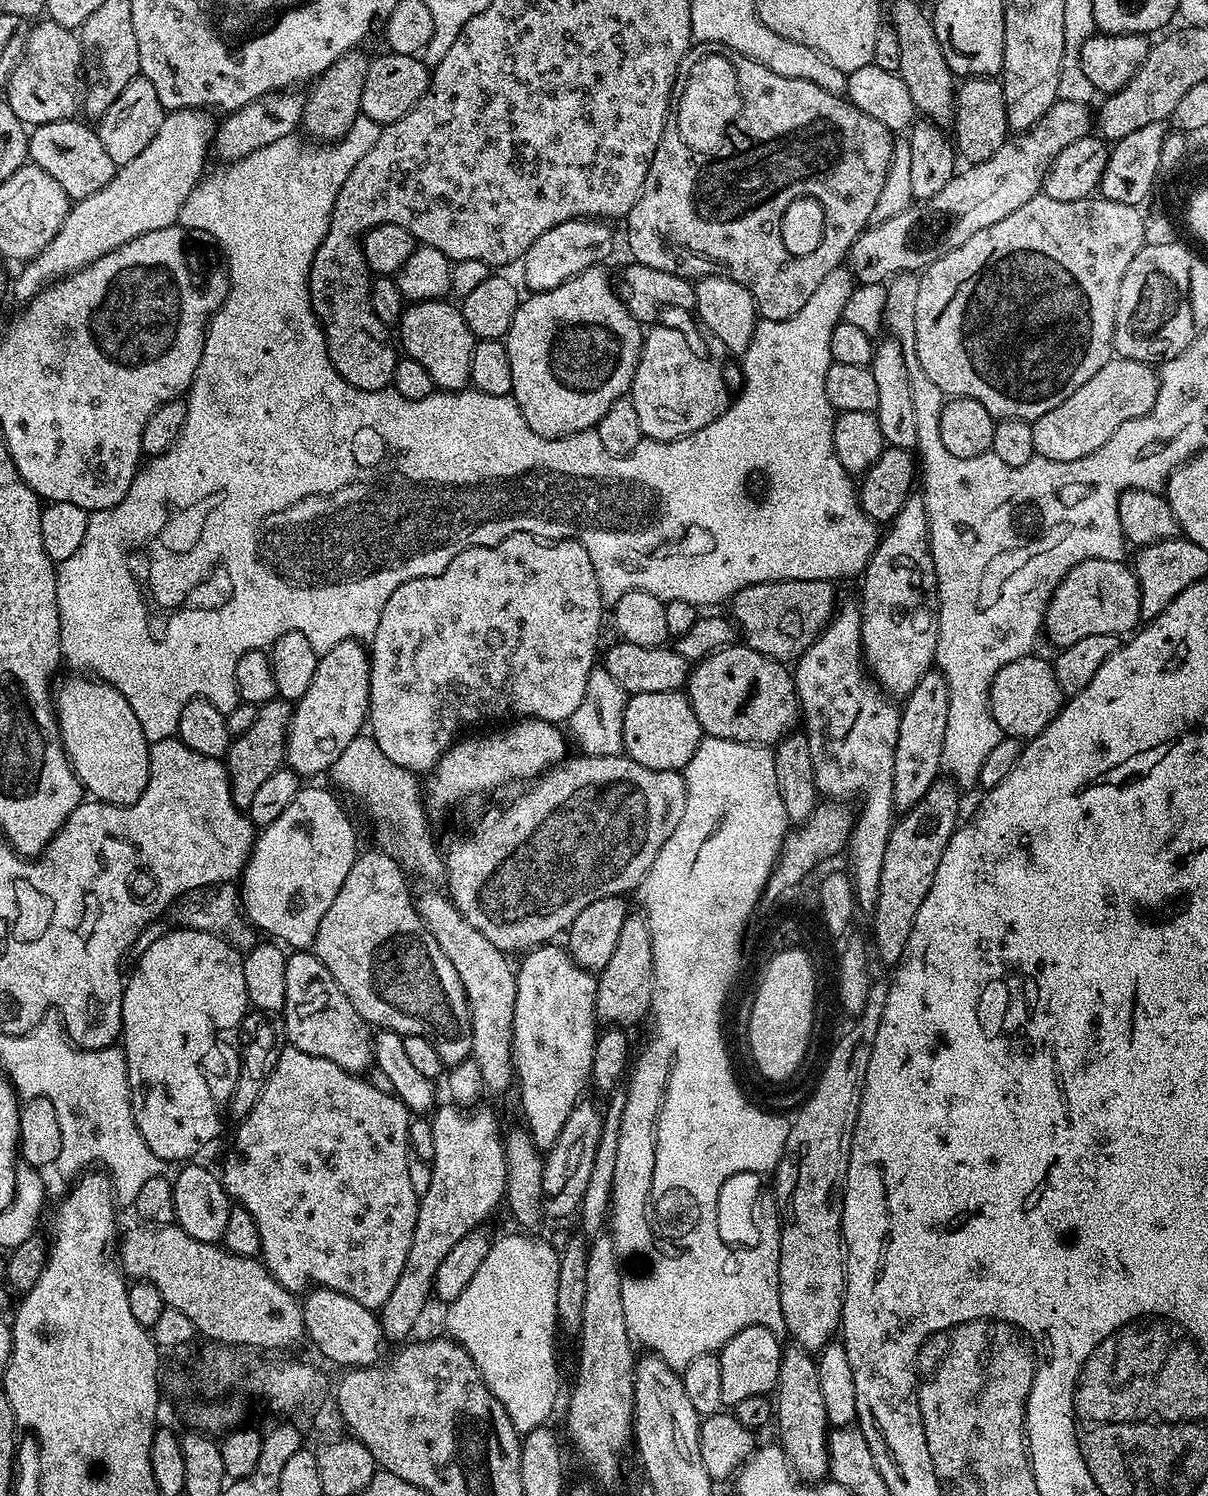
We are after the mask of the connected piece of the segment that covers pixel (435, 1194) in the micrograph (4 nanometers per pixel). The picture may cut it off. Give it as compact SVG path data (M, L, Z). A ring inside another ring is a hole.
M460 1106L437 1107L431 1113L432 1119L432 1173L428 1176L428 1189L423 1189L418 1203L420 1209L416 1215L414 1238L410 1242L410 1254L406 1254L406 1266L402 1266L402 1274L398 1274L398 1282L390 1298L378 1310L380 1328L384 1332L385 1341L400 1340L404 1342L416 1328L416 1323L424 1316L424 1307L428 1299L433 1299L432 1283L438 1274L438 1266L442 1266L442 1258L466 1238L466 1234L477 1231L483 1220L492 1216L492 1211L505 1199L507 1186L507 1164L504 1157L504 1141L500 1124L496 1116L488 1108L473 1107L465 1110Z

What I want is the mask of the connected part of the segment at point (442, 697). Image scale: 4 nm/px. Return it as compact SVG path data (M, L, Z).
M515 532L494 546L482 546L481 548L467 548L466 550L462 550L462 554L458 554L458 558L454 558L454 562L450 562L450 566L446 566L446 570L442 570L437 576L414 578L410 582L402 582L402 586L398 586L398 590L394 590L394 594L390 594L390 598L386 598L386 606L382 606L382 614L378 618L378 630L372 635L370 641L370 659L372 665L370 666L370 698L368 699L368 719L366 724L369 729L372 727L370 729L372 739L378 742L382 754L386 754L386 758L390 758L390 762L394 762L394 766L404 768L408 772L427 774L436 767L436 763L440 761L444 751L452 747L454 741L461 735L459 732L463 728L470 727L471 724L478 723L479 720L500 720L503 716L512 716L508 718L545 720L554 725L566 722L574 714L574 710L578 710L578 705L582 703L582 698L586 698L586 682L590 678L592 669L597 667L598 664L598 648L596 652L596 643L600 640L600 623L603 620L606 620L606 605L604 597L600 595L598 578L594 574L594 562L590 562L590 554L586 554L586 546L582 546L576 540L545 542L543 539L531 536L529 532Z

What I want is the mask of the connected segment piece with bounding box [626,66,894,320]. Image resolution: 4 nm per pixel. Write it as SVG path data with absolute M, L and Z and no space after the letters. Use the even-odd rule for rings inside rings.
M750 66L750 70L754 68L754 78L760 80L760 98L756 100L758 104L752 104L752 116L746 116L746 130L748 134L742 134L746 136L744 140L730 140L730 148L733 152L728 152L725 156L711 156L711 151L700 150L704 152L695 152L690 146L689 141L680 136L675 127L665 127L662 138L658 142L658 150L654 150L654 158L650 162L650 170L646 174L646 182L642 182L642 190L640 196L634 202L634 206L631 207L626 217L626 223L628 223L628 248L632 254L631 259L640 265L653 267L654 270L662 270L666 273L672 273L678 275L678 277L686 277L691 280L699 279L702 276L713 275L716 268L714 263L721 264L723 271L732 279L737 280L742 286L746 286L750 290L750 294L756 299L757 313L763 319L766 320L789 320L794 314L798 314L798 310L802 310L802 306L806 306L806 301L814 295L814 290L818 290L819 284L822 282L822 278L826 278L826 274L830 274L835 268L841 267L848 259L848 253L851 252L854 242L861 236L865 228L869 227L874 220L874 206L878 206L878 197L882 194L882 185L886 183L886 170L890 166L890 154L892 153L892 146L894 143L894 133L892 133L886 126L882 126L882 122L878 122L878 118L870 118L870 114L862 114L862 110L858 110L858 106L854 106L844 96L835 96L834 94L826 94L826 90L822 90L822 86L814 86L814 82L802 82L802 78L782 78L782 74L774 74L774 70L766 70L766 66ZM808 197L810 199L816 199L821 204L821 208L825 214L825 230L822 234L822 240L818 243L818 248L810 252L810 254L802 254L801 256L792 256L790 250L783 244L783 236L780 233L780 227L782 226L783 215L786 214L787 207L796 199L802 199Z

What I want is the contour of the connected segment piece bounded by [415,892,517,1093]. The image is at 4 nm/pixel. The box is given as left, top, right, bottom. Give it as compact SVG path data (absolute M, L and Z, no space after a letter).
M424 892L415 897L420 921L434 934L434 942L442 946L442 954L450 958L450 966L458 970L462 990L470 1010L472 1023L472 1055L482 1070L482 1082L490 1093L502 1092L514 1082L515 1068L512 1064L514 1003L517 997L516 973L502 953L486 934L474 930L470 922L452 903L447 895L438 892Z

